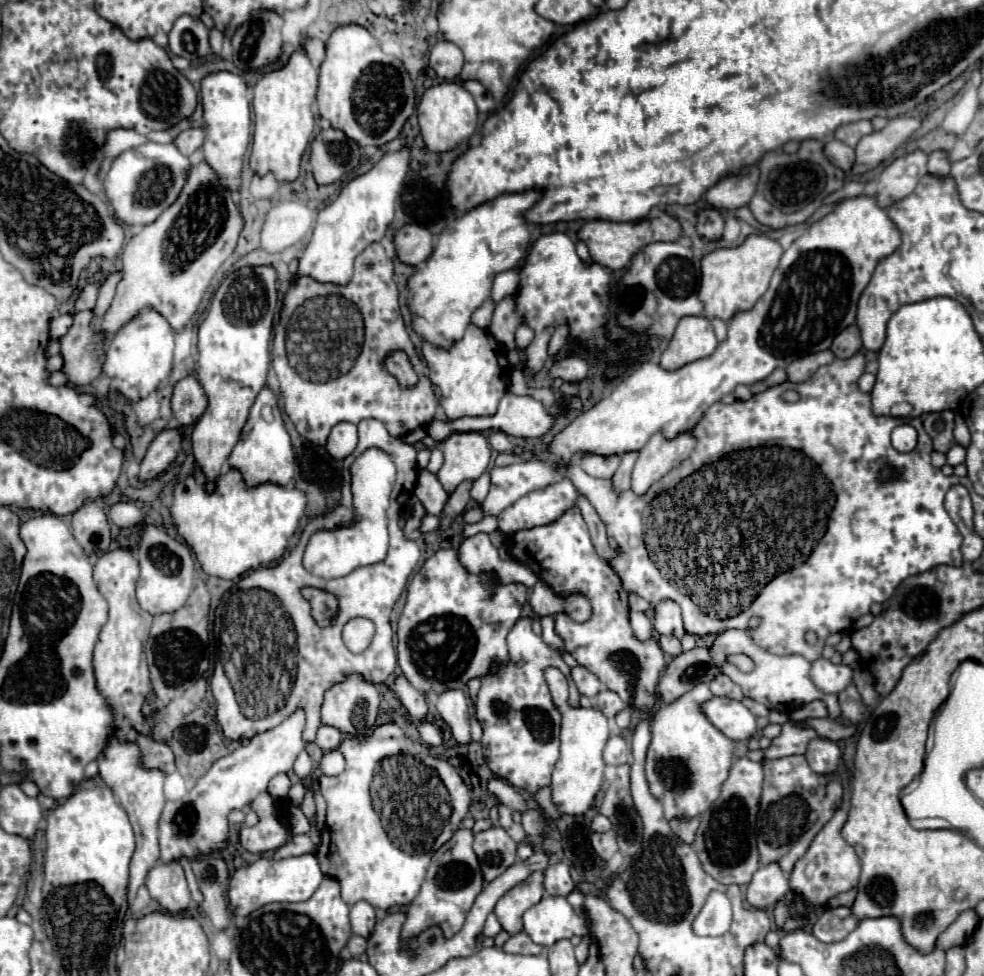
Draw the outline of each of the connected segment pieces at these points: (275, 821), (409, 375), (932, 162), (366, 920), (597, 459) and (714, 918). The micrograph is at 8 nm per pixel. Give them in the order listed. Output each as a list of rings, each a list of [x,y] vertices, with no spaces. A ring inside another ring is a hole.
[[[264,791],[250,803],[250,809],[258,815],[258,823],[252,827],[242,825],[240,845],[250,853],[264,853],[282,847],[288,841],[288,825],[282,819],[282,807],[274,797]]]
[[[392,351],[392,355],[388,355],[388,359],[384,359],[384,367],[388,367],[388,371],[392,371],[392,377],[398,379],[400,387],[416,385],[418,375],[404,351]]]
[[[936,151],[928,157],[928,173],[938,177],[946,177],[950,173],[950,163],[942,151]]]
[[[366,901],[354,903],[350,907],[350,925],[352,925],[354,935],[368,937],[374,929],[374,907]]]
[[[584,455],[582,459],[582,469],[598,479],[612,479],[614,471],[620,465],[620,457],[600,457],[600,455]]]
[[[712,891],[704,909],[694,921],[694,933],[698,935],[722,935],[729,930],[732,921],[731,904],[720,891]]]

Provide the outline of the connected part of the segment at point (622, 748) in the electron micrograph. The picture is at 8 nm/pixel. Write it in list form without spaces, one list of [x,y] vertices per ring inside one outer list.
[[[614,735],[608,739],[606,749],[604,749],[604,761],[608,765],[624,765],[630,761],[630,755],[632,755],[632,751],[620,735]]]

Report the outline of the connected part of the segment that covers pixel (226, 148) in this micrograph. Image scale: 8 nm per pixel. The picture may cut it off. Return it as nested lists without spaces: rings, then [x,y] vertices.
[[[230,71],[208,73],[202,79],[202,107],[204,107],[204,131],[206,139],[202,145],[204,159],[220,175],[222,183],[234,191],[240,185],[242,157],[250,143],[250,101],[248,87],[242,75]]]

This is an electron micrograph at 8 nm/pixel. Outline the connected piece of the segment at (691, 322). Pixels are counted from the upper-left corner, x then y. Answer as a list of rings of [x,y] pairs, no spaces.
[[[684,317],[668,343],[668,349],[660,357],[660,367],[666,371],[676,371],[696,359],[712,355],[716,347],[718,341],[708,319]]]

